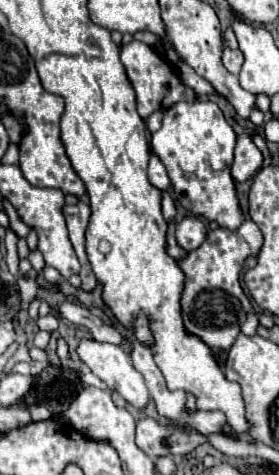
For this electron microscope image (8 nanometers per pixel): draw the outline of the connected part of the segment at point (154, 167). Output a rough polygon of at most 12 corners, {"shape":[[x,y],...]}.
{"shape":[[151,155],[149,181],[159,191],[169,189],[167,169]]}

